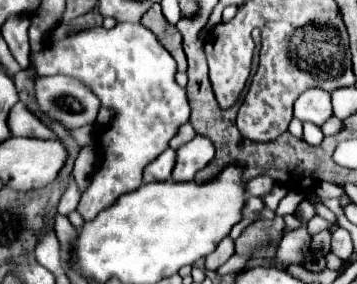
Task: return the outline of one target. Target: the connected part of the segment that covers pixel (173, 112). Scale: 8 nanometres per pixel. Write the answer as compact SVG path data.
M119 22L111 30L91 28L67 36L41 52L33 52L29 62L39 76L63 74L85 80L99 96L101 104L117 112L111 126L101 136L103 162L77 206L77 212L89 222L101 210L113 206L121 194L143 184L143 168L167 150L169 140L177 134L179 126L189 120L187 92L175 82L177 64L151 30L143 24L127 22Z

